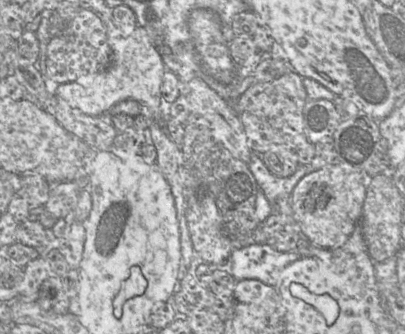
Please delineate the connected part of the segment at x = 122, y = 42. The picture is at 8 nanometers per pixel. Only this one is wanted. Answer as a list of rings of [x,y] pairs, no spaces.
[[[106,21],[105,26],[108,43],[112,50],[110,65],[98,74],[59,84],[55,87],[55,96],[71,108],[90,116],[107,114],[120,101],[136,100],[144,107],[145,117],[149,117],[151,121],[159,121],[164,126],[161,119],[161,85],[167,69],[148,31],[141,26],[137,26],[133,31],[123,31],[113,21]]]

